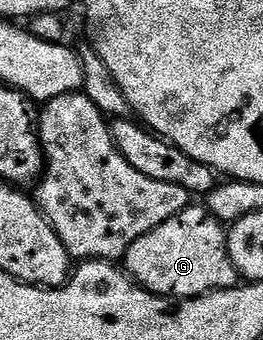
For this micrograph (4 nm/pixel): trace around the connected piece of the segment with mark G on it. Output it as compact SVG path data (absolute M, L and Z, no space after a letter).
M190 205L171 221L163 221L151 233L143 233L127 250L124 270L134 284L153 295L194 299L208 291L226 291L239 283L237 266L229 256L226 228L203 205Z

